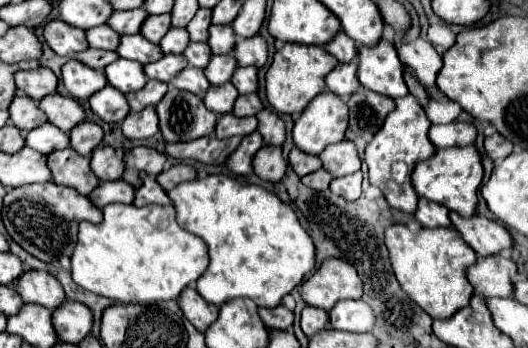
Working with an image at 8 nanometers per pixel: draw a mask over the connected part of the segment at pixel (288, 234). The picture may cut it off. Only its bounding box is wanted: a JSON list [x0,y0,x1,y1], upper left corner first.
[167,175,315,307]

